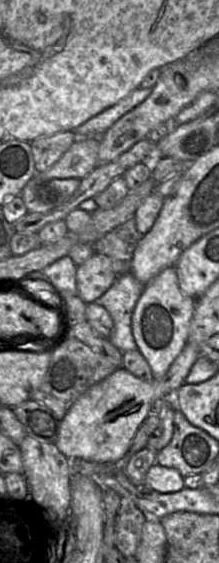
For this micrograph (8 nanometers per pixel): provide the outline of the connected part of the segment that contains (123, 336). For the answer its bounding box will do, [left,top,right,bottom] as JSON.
[95,272,145,352]

